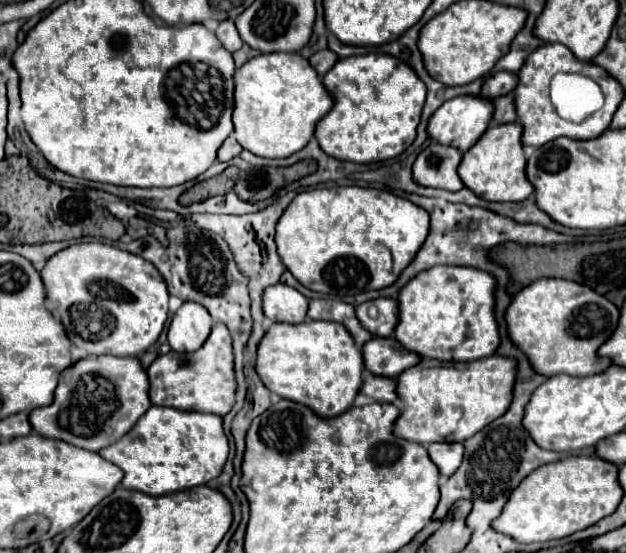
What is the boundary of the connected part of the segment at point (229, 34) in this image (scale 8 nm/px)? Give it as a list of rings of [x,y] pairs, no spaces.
[[[232,20],[220,22],[220,26],[218,26],[218,30],[216,30],[216,36],[218,36],[218,40],[222,42],[222,46],[224,46],[226,50],[230,50],[230,52],[240,50],[242,44],[244,44],[242,38],[238,36],[238,30],[236,30],[236,26],[234,26]]]

